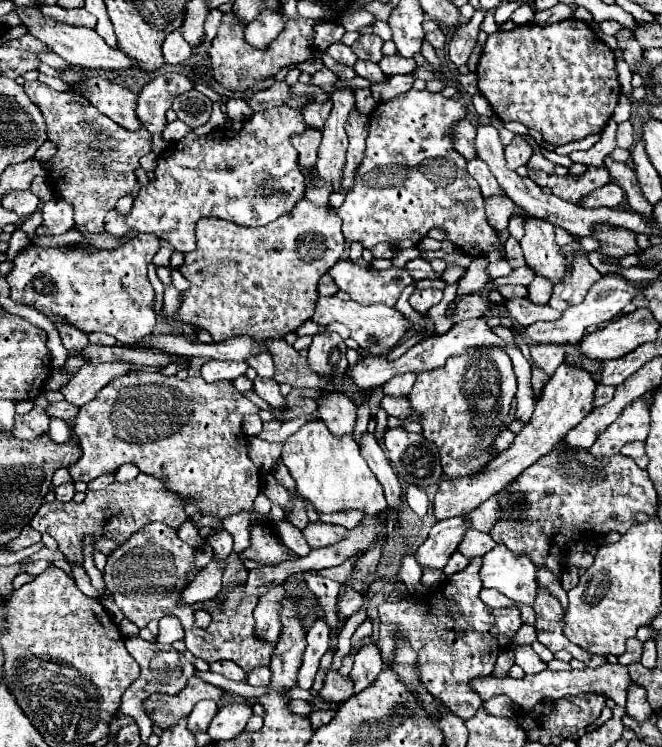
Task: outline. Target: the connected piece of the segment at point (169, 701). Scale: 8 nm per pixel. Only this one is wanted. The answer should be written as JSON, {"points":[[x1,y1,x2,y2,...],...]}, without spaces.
{"points":[[193,676,187,684,185,690,181,690,177,696,167,696,167,694,153,694,147,702,145,708,151,716,151,720,159,728,169,728,175,724,179,718,187,716,199,700,215,700,219,702,223,698,223,692,201,678]]}

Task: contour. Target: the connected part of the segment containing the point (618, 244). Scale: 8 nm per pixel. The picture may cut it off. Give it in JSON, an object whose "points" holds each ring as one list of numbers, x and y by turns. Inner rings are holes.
{"points":[[601,226,597,230,599,234,593,234,597,240,603,242,601,252,615,256,615,258,625,258,629,254,641,254,643,248,637,246,637,236,631,234,629,230,615,230,609,226]]}

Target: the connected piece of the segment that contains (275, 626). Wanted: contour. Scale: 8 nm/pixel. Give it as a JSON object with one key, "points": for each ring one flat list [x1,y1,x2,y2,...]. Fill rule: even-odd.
{"points":[[275,586,265,596,259,598,259,604,255,608,255,630,257,634,261,634,261,638,267,638,267,642,279,640,279,602,283,598,283,590,283,586]]}

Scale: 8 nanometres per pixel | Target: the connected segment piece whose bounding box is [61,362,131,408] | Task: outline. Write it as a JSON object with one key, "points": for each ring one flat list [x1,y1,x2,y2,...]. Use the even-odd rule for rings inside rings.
{"points":[[111,362,111,364,99,364,99,366,85,364,65,386,61,386,61,394,65,396,67,402,81,408,83,404,91,402,105,384,109,384,117,376,127,374,129,370,131,366,125,362]]}

